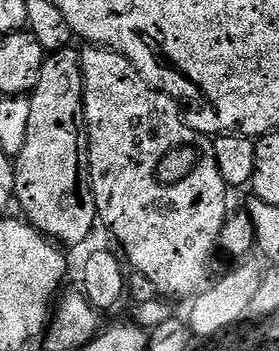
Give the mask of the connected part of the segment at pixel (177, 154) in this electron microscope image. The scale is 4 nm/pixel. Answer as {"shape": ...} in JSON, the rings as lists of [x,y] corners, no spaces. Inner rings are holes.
{"shape":[[[94,45],[86,50],[81,55],[83,121],[98,222],[111,227],[116,241],[127,254],[126,262],[131,262],[160,291],[156,291],[160,296],[176,295],[179,299],[186,295],[198,296],[208,286],[207,262],[229,218],[229,184],[219,172],[212,140],[200,135],[190,122],[187,124],[180,104],[165,92],[150,87],[124,55]]]}

